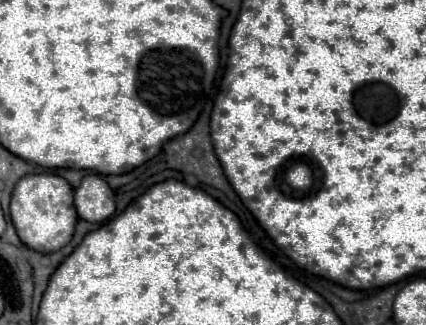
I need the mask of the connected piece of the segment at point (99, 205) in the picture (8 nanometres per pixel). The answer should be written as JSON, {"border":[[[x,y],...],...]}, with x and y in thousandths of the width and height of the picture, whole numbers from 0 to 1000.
{"border":[[[202,538],[183,582],[174,582],[174,631],[183,668],[211,686],[249,680],[272,631],[268,631],[268,588],[254,575],[244,545],[235,538]]]}

